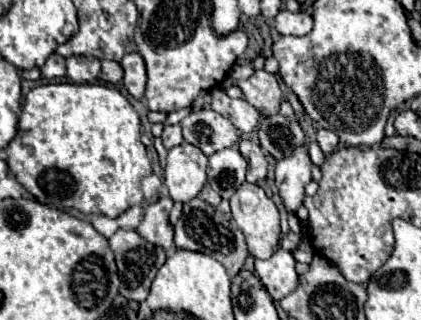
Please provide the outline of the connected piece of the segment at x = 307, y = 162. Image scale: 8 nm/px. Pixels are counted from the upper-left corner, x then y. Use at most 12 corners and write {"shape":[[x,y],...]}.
{"shape":[[305,146],[277,162],[275,186],[289,214],[311,182]]}

